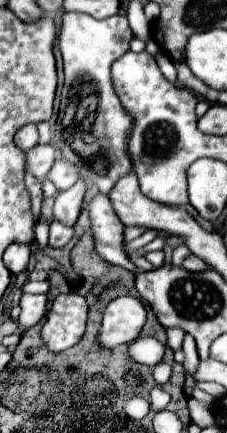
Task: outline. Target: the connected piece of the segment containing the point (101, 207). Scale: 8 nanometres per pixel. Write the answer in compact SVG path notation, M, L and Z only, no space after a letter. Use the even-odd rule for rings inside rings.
M102 193L94 195L90 201L90 225L94 235L94 249L104 261L124 267L128 271L136 271L136 265L128 259L122 247L122 233L124 225L120 223L118 215L114 213L110 199Z

